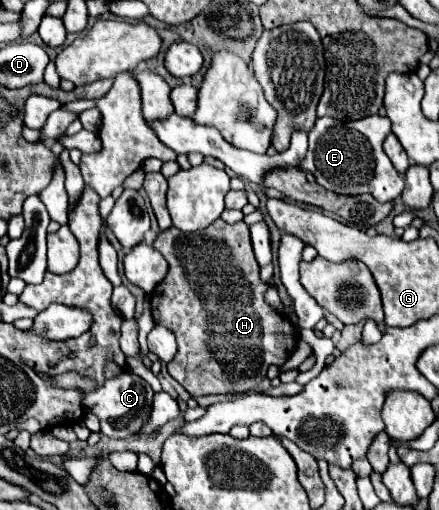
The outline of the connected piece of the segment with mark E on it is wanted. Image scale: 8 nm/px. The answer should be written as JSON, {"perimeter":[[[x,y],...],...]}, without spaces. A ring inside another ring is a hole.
{"perimeter":[[[380,115],[364,117],[358,121],[344,121],[344,123],[334,117],[320,117],[316,119],[312,131],[308,133],[308,153],[304,155],[304,161],[300,161],[298,169],[312,173],[318,185],[338,195],[356,197],[370,193],[374,199],[382,203],[394,201],[402,195],[404,179],[394,169],[394,165],[390,163],[390,159],[382,149],[382,141],[386,139],[388,133],[390,133],[390,121],[388,117]]]}

